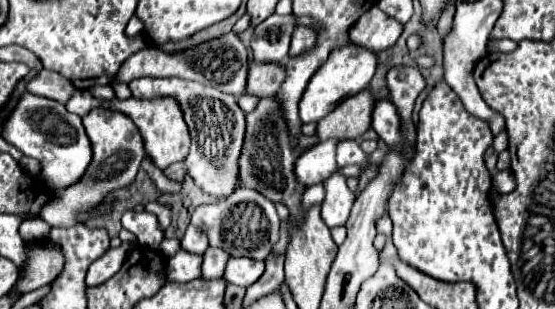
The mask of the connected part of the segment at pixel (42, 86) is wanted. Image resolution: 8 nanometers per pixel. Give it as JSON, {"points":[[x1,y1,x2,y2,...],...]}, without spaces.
{"points":[[41,70,31,82,29,82,29,92,57,100,57,102,67,102,73,94,73,88,69,88,69,80,63,78,57,72]]}

